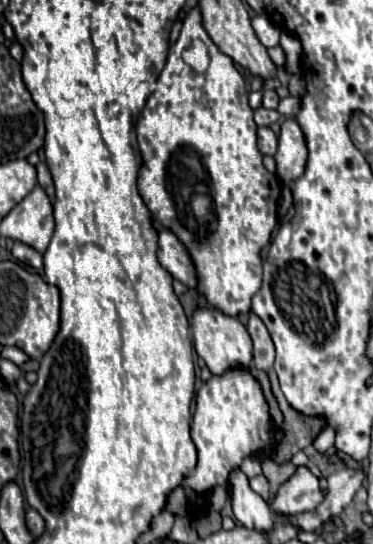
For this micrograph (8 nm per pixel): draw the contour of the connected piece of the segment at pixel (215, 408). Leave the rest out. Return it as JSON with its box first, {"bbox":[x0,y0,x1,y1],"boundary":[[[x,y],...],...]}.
{"bbox":[183,370,271,496],"boundary":[[[229,370],[223,376],[211,376],[195,396],[191,438],[197,446],[197,466],[183,476],[183,484],[197,496],[209,496],[215,486],[227,482],[229,474],[241,466],[243,458],[265,448],[271,436],[269,422],[263,390],[249,370]]]}

